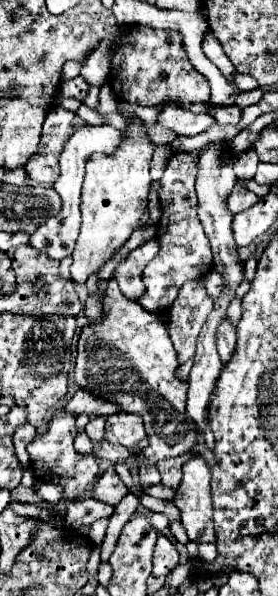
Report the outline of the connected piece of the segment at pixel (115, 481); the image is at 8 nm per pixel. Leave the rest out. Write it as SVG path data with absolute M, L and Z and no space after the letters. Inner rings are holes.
M110 466L106 468L98 480L92 484L88 496L94 500L100 500L104 504L112 504L116 506L124 496L128 494L128 488L124 486L124 482L120 480L120 476L116 474L116 470Z

